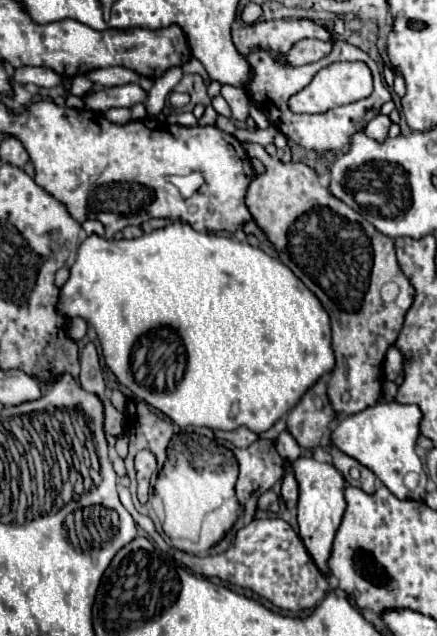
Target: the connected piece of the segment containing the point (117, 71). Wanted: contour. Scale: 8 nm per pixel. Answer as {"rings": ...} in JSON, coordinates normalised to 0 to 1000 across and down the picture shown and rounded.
{"rings":[[[256,104],[256,107],[233,107],[233,110],[211,110],[206,116],[197,116],[211,129],[233,132],[240,138],[275,135],[275,132],[293,132],[293,129],[316,129],[316,116],[279,107],[279,104]]]}

